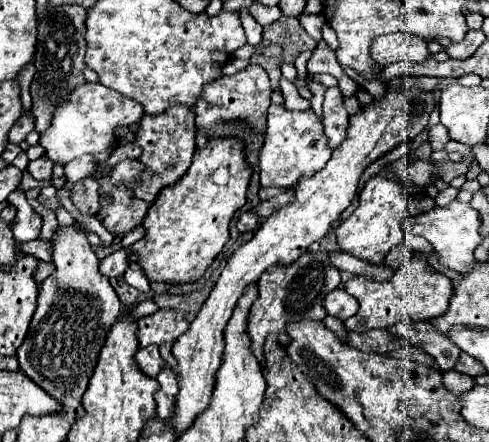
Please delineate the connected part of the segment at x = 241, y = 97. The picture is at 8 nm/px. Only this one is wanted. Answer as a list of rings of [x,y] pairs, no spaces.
[[[250,65],[244,71],[232,75],[232,77],[222,77],[208,87],[202,89],[200,99],[194,105],[196,113],[196,127],[202,133],[208,133],[216,123],[230,123],[236,119],[246,119],[254,131],[266,131],[266,111],[270,105],[270,81],[266,71],[260,65]]]

